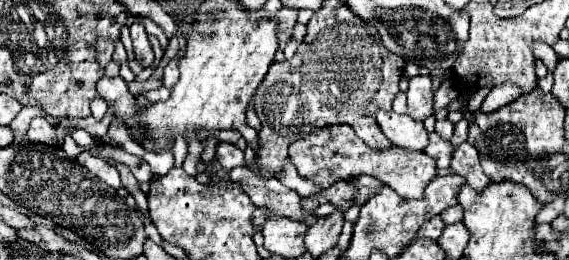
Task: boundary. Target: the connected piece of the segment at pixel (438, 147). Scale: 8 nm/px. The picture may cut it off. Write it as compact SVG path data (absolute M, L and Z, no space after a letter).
M437 132L429 134L429 140L431 140L431 142L429 142L429 146L425 148L425 154L431 156L431 158L437 162L439 168L449 168L449 164L451 164L451 152L453 152L451 142L445 140L445 138L439 138Z

